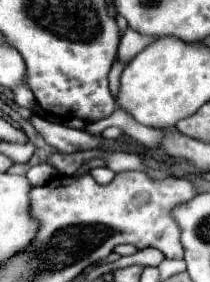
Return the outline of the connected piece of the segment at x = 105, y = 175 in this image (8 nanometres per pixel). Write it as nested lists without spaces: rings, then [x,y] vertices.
[[[100,167],[100,169],[92,169],[90,171],[90,175],[100,183],[100,185],[106,185],[106,183],[110,183],[112,179],[114,179],[114,171],[110,171],[108,167]]]

